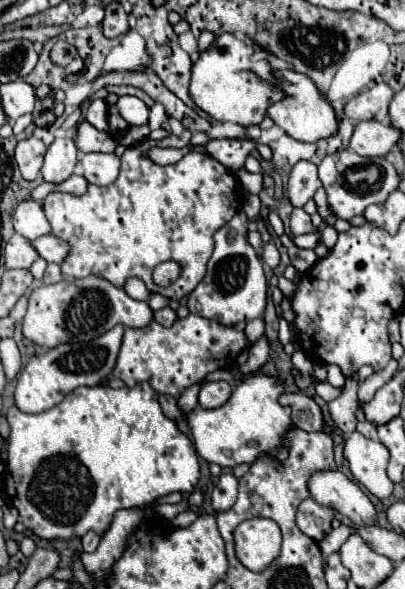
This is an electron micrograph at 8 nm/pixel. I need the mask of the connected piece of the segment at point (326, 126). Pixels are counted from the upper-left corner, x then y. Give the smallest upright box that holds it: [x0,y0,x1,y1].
[268,70,338,142]

